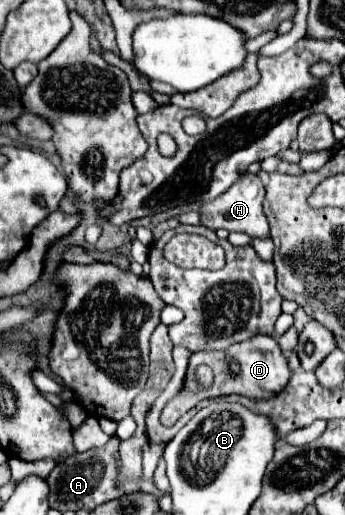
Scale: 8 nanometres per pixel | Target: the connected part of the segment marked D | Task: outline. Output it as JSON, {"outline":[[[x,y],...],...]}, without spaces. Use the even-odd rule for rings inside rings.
{"outline":[[[256,334],[244,342],[228,346],[226,350],[208,350],[208,362],[216,376],[216,396],[242,394],[250,398],[272,398],[290,380],[288,360],[284,358],[278,342],[272,336]]]}

